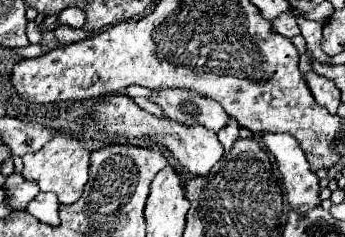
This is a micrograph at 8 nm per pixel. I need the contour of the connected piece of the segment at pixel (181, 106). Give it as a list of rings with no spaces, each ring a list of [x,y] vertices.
[[[160,89],[154,97],[150,97],[150,101],[158,103],[164,109],[166,117],[184,123],[186,127],[202,125],[210,131],[220,131],[228,123],[228,115],[220,103],[200,97],[192,91]]]

